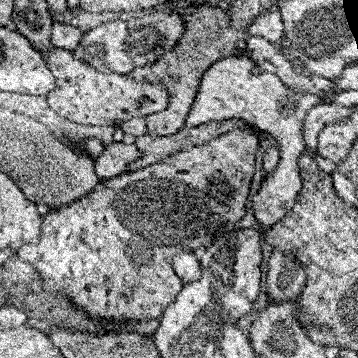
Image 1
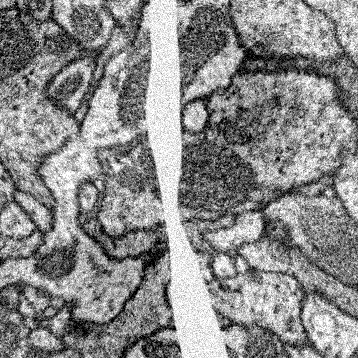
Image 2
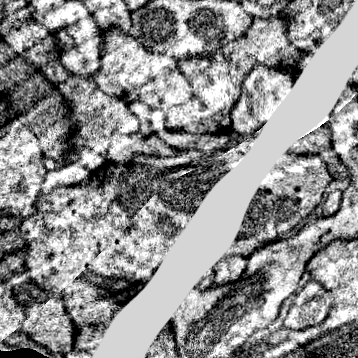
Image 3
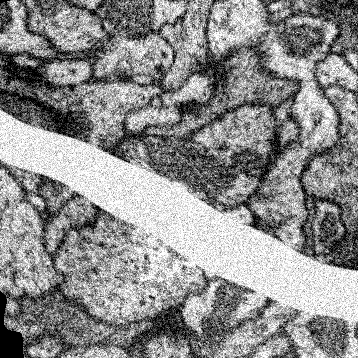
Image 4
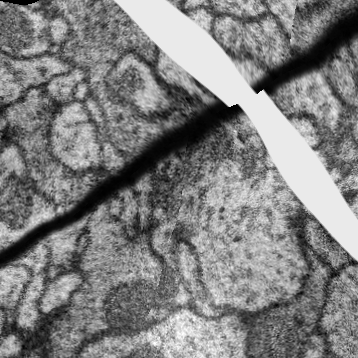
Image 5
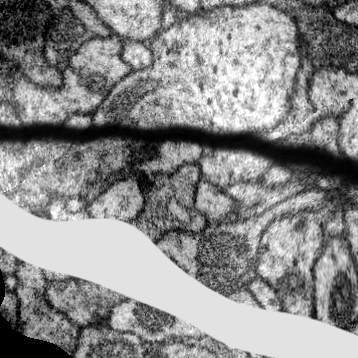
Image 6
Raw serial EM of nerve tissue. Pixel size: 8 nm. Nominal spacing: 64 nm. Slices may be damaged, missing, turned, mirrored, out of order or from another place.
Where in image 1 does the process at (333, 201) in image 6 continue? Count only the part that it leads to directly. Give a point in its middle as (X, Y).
(31, 17)

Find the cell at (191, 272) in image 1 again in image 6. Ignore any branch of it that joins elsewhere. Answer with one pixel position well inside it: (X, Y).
(138, 55)

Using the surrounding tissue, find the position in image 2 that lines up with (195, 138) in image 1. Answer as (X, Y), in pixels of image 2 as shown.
(150, 240)

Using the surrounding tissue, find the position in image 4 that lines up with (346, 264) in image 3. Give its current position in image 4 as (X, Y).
(335, 163)

